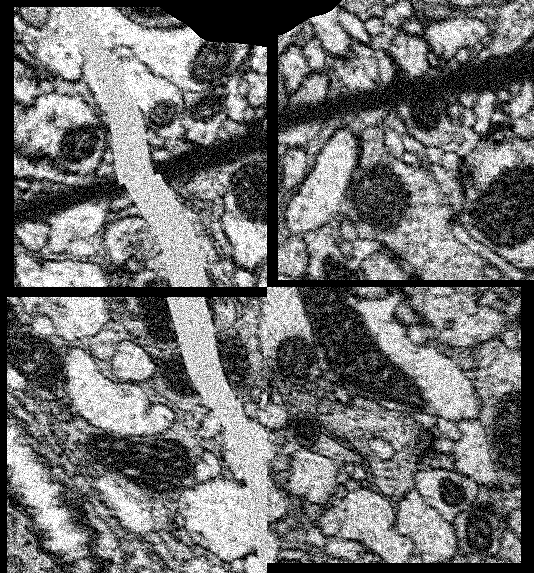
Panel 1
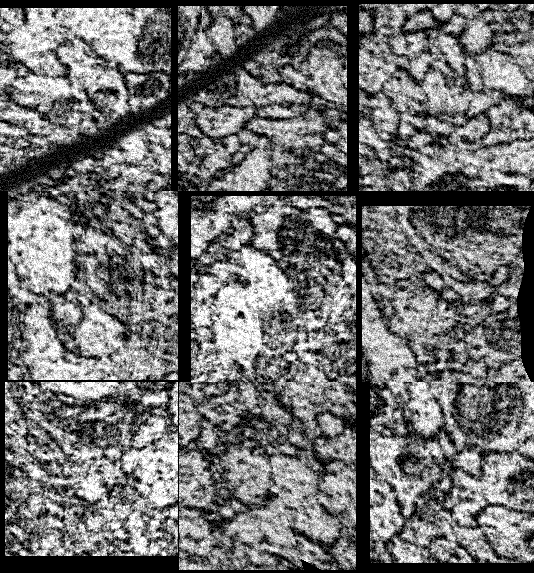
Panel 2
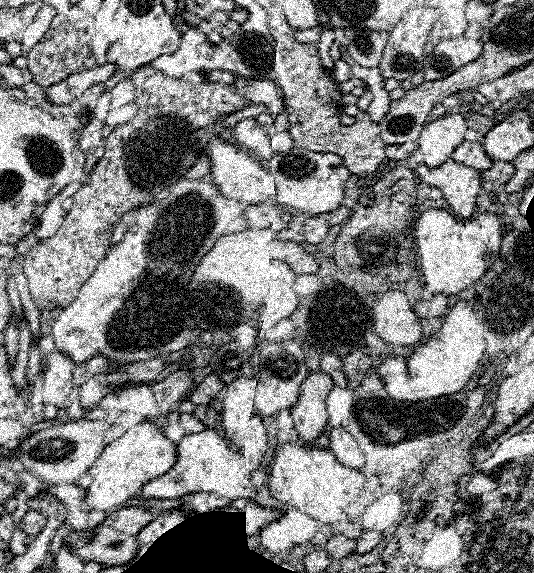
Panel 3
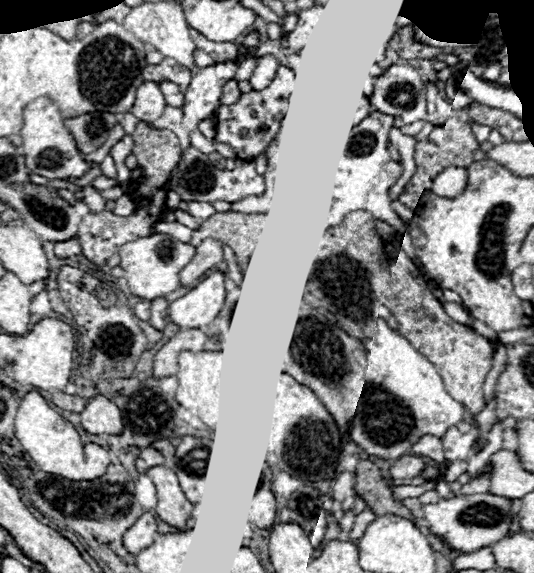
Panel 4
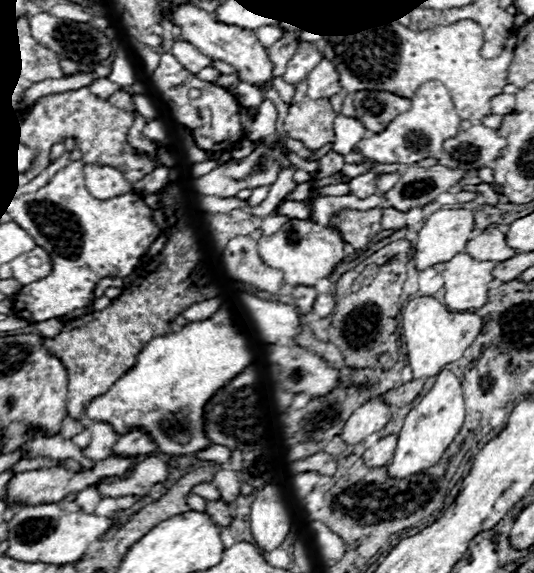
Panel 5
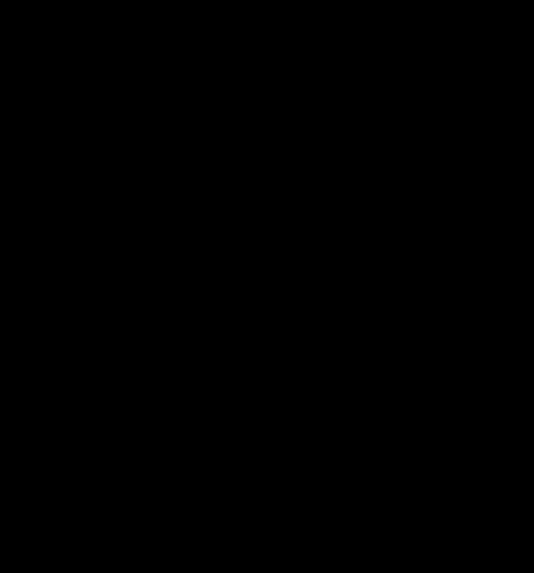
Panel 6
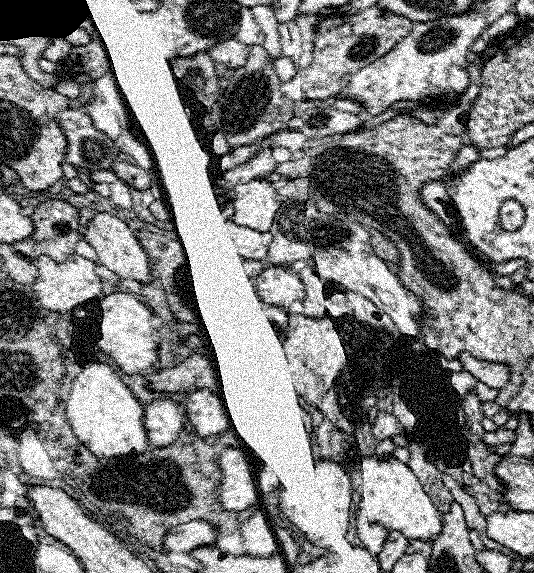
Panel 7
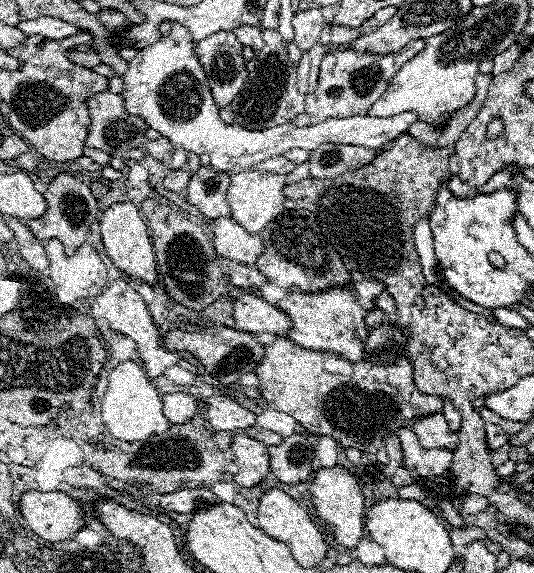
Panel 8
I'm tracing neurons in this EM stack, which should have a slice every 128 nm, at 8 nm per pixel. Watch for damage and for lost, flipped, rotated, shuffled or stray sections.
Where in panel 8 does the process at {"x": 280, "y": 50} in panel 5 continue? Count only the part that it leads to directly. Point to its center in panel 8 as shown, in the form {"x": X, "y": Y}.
{"x": 307, "y": 26}

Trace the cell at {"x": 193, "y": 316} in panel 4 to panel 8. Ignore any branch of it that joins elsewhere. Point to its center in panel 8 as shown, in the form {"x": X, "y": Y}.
{"x": 254, "y": 315}

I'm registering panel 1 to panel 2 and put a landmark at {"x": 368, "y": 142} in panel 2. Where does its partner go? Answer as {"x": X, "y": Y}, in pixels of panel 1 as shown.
{"x": 424, "y": 147}

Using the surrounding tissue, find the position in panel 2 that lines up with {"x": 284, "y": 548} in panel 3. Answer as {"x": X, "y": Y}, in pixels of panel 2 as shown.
{"x": 194, "y": 547}

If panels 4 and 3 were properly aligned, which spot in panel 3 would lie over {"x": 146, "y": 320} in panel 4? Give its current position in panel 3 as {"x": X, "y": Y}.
{"x": 330, "y": 223}

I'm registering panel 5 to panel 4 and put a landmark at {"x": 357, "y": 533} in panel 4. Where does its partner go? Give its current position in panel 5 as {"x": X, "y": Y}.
{"x": 215, "y": 533}

